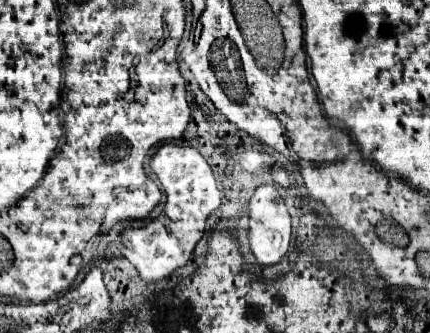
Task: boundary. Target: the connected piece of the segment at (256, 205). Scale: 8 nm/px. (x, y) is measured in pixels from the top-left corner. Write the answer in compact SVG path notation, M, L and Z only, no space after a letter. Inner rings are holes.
M273 184L261 186L255 194L255 198L249 204L249 220L251 220L251 230L249 230L249 244L253 250L253 256L261 266L271 266L281 260L281 256L289 250L289 240L291 240L291 218L289 212Z

